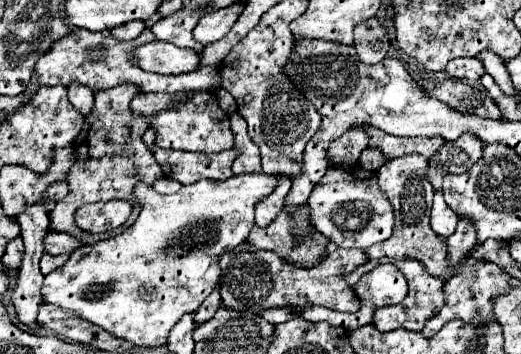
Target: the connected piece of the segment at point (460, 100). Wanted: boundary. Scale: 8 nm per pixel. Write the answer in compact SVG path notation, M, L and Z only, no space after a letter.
M448 78L440 84L434 84L434 82L426 82L426 80L420 80L418 82L428 94L432 94L434 98L438 98L440 102L452 106L454 110L460 110L460 112L468 112L468 114L476 114L480 118L494 118L494 120L500 120L504 118L502 116L502 110L496 106L496 102L492 102L492 98L484 96L480 90L472 88L470 84L464 84L460 80L454 80L454 78Z

